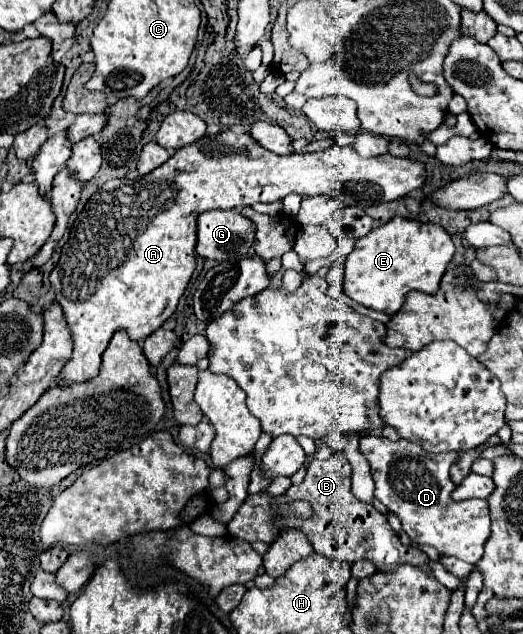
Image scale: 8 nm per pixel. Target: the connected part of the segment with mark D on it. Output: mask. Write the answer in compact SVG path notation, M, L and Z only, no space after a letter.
M361 436L359 438L359 450L365 456L365 460L371 464L371 476L375 480L375 498L383 502L389 512L393 512L401 524L407 536L417 542L417 544L429 544L433 546L439 554L445 556L455 556L459 560L465 560L469 564L477 564L479 558L483 556L485 542L491 534L491 516L489 516L489 504L487 500L461 500L455 502L451 498L453 490L457 488L449 476L451 466L459 458L459 452L447 452L447 454L431 454L419 446L419 442L411 440L397 440L391 442L385 436Z

